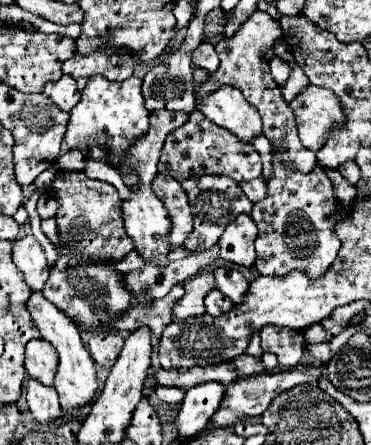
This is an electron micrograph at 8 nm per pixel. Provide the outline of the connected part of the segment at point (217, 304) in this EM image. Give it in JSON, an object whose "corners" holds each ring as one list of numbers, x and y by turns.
{"corners":[[211,290,207,296,205,296,205,308,211,316,217,316,217,314,223,314,229,306,233,306,233,302,229,302,229,298,225,298,225,294,221,294,219,290]]}

